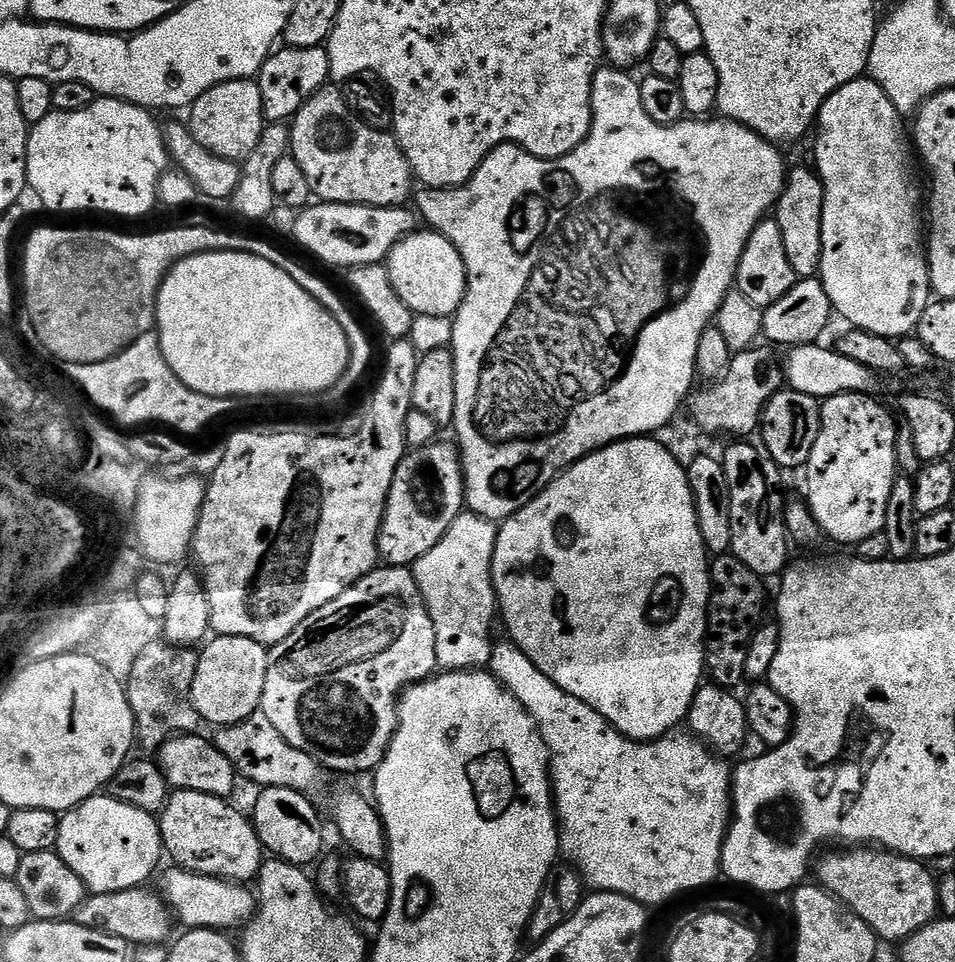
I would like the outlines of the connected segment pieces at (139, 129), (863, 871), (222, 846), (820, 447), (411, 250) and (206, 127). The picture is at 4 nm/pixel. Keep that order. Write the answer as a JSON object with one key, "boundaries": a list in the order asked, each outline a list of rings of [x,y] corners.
{"boundaries":[[[[97,98],[86,110],[77,112],[52,111],[42,122],[31,125],[28,133],[28,188],[36,191],[36,196],[52,212],[109,212],[112,216],[144,216],[152,207],[157,207],[156,187],[162,174],[169,167],[168,148],[164,145],[164,133],[161,125],[151,111],[138,104],[128,104],[125,100]]],[[[856,846],[851,850],[825,851],[815,861],[814,876],[816,872],[819,887],[831,892],[855,916],[862,918],[862,922],[873,928],[881,941],[902,942],[938,916],[937,877],[931,876],[924,868],[927,867],[921,861],[898,856],[895,852],[877,850],[872,846]]],[[[194,790],[173,791],[169,795],[164,811],[159,813],[160,837],[164,843],[164,852],[172,855],[171,863],[186,872],[196,872],[199,876],[216,876],[219,880],[233,882],[252,882],[260,875],[260,866],[266,859],[266,853],[253,828],[251,819],[236,808],[228,805],[222,796],[211,796]]],[[[843,392],[831,396],[820,405],[820,433],[806,465],[808,472],[808,496],[806,503],[812,509],[812,517],[820,523],[825,537],[833,536],[840,544],[854,546],[870,534],[884,531],[886,502],[890,502],[890,490],[898,475],[895,462],[895,426],[893,414],[876,401],[877,397],[862,392]]],[[[417,230],[399,240],[387,258],[386,267],[398,298],[418,316],[455,317],[466,290],[468,271],[458,250],[440,232]]],[[[255,79],[231,80],[219,84],[202,94],[190,105],[190,131],[194,139],[215,156],[227,160],[243,161],[258,146],[260,136],[266,127],[262,110],[262,94]]]]}

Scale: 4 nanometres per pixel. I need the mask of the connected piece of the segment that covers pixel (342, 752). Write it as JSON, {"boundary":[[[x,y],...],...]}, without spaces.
{"boundary":[[[377,567],[375,570],[363,576],[357,584],[351,584],[334,602],[326,602],[306,622],[299,624],[295,630],[282,642],[271,645],[268,648],[268,665],[266,666],[266,686],[262,694],[261,709],[270,718],[271,725],[295,750],[308,754],[317,761],[321,769],[329,768],[332,772],[368,772],[371,773],[384,761],[390,742],[396,733],[398,726],[398,714],[400,713],[400,697],[404,695],[404,689],[412,684],[418,684],[421,680],[428,679],[437,671],[436,651],[434,650],[434,622],[430,622],[430,614],[426,610],[426,602],[418,590],[418,582],[414,578],[411,567],[389,568]]]}

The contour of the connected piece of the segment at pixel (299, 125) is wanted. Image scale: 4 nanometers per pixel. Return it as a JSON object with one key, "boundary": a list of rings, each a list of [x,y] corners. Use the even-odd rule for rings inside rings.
{"boundary":[[[321,90],[311,96],[296,111],[290,124],[290,155],[296,159],[298,166],[302,166],[302,174],[306,174],[306,179],[310,182],[313,197],[326,204],[361,204],[371,208],[398,208],[407,205],[413,195],[414,177],[412,167],[404,157],[395,135],[391,131],[379,132],[378,129],[363,124],[352,113],[352,108],[344,101],[342,93],[328,91]]]}

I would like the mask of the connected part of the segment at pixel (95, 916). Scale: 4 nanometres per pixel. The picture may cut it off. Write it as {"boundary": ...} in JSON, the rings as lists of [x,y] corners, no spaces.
{"boundary":[[[141,886],[110,894],[89,894],[76,907],[74,922],[78,926],[105,932],[114,938],[122,938],[129,946],[163,945],[164,939],[168,935],[169,937],[173,935],[174,917],[168,905],[164,903],[163,896],[157,894],[153,889],[152,893],[150,889],[151,887]]]}

